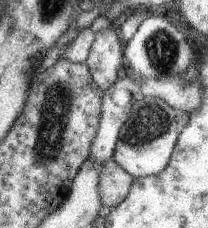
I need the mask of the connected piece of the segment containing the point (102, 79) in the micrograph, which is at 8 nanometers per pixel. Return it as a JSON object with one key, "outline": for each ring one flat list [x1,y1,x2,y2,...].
{"outline":[[112,28,100,31,85,63,95,84,103,91,108,90,118,80,123,66,126,66,118,30]]}

